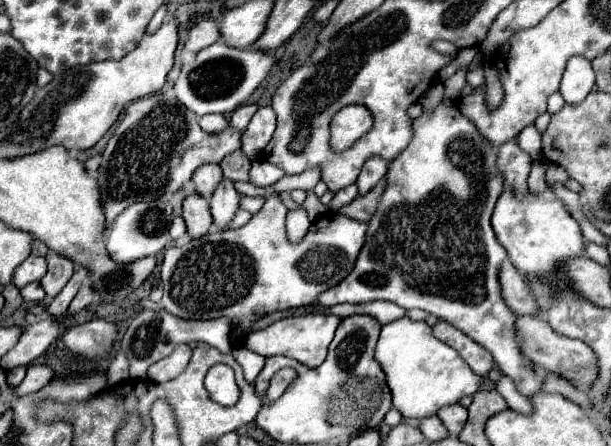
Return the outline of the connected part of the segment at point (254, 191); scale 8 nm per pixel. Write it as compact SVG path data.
M246 182L246 184L234 184L234 186L236 186L236 190L238 190L240 194L246 194L246 196L262 196L262 198L268 196L268 190L266 190L266 188L254 186L254 184L250 184L250 182Z

